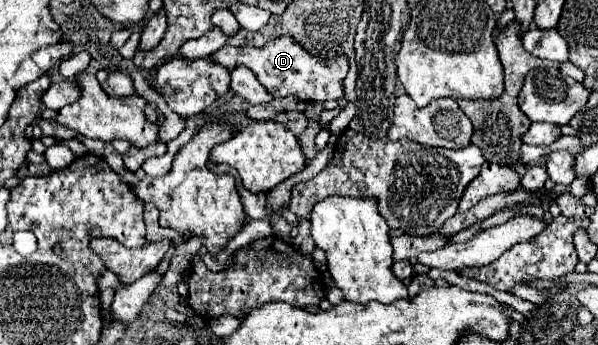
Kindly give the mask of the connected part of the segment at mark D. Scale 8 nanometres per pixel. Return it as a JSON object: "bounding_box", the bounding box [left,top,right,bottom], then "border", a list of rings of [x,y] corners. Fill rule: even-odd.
{"bounding_box":[211,36,349,102],"border":[[[291,36],[277,38],[269,42],[265,48],[241,48],[241,46],[223,46],[215,54],[211,54],[213,62],[219,62],[225,68],[247,66],[255,72],[259,82],[273,94],[275,98],[295,96],[303,102],[325,102],[325,100],[339,100],[343,96],[343,78],[349,70],[349,62],[345,56],[335,58],[317,58],[305,52]]]}

